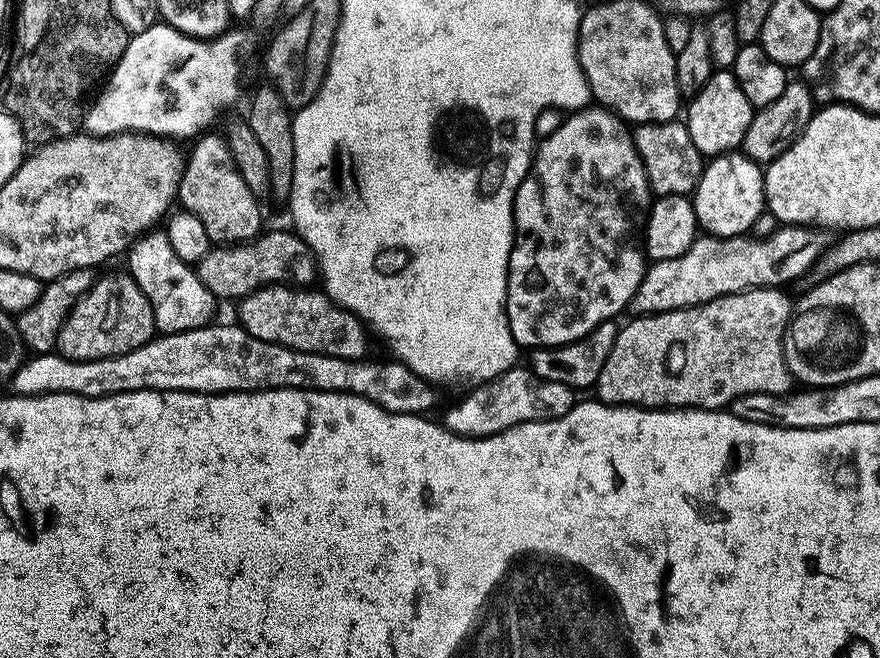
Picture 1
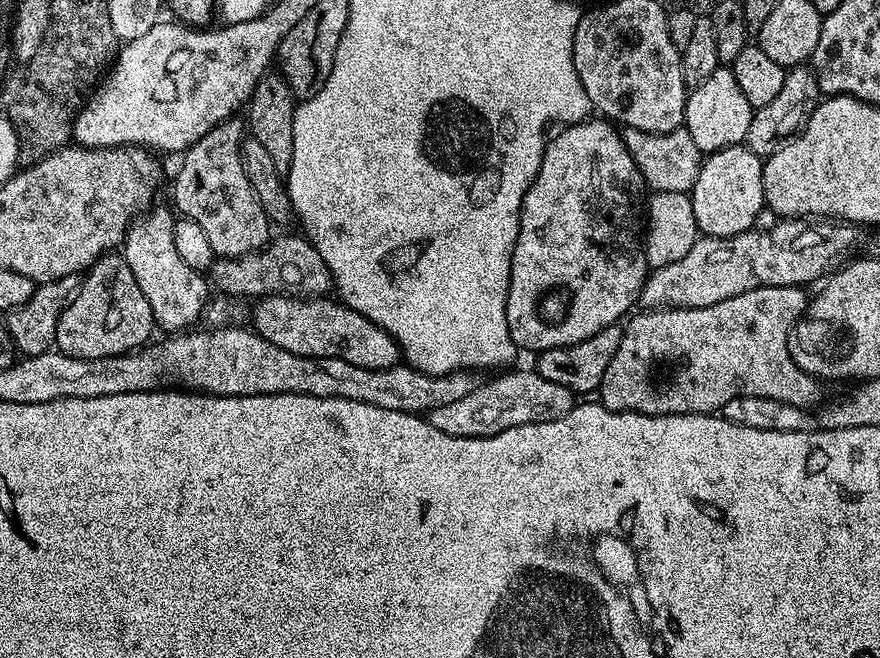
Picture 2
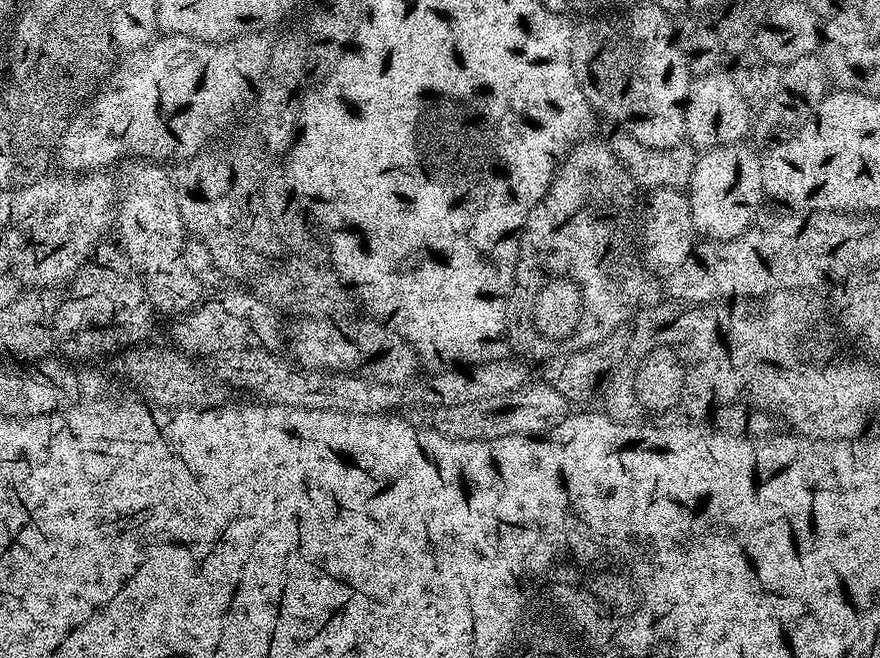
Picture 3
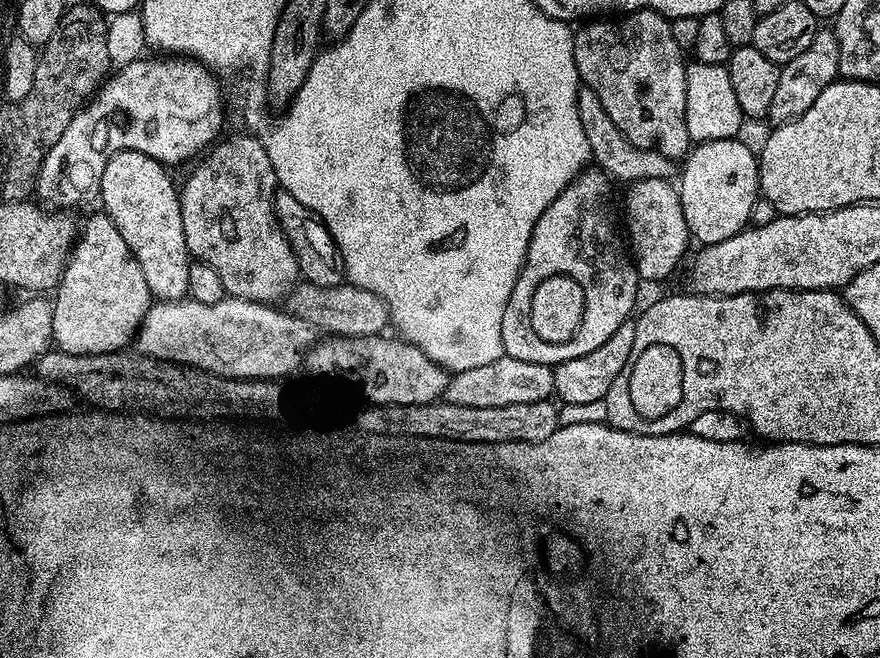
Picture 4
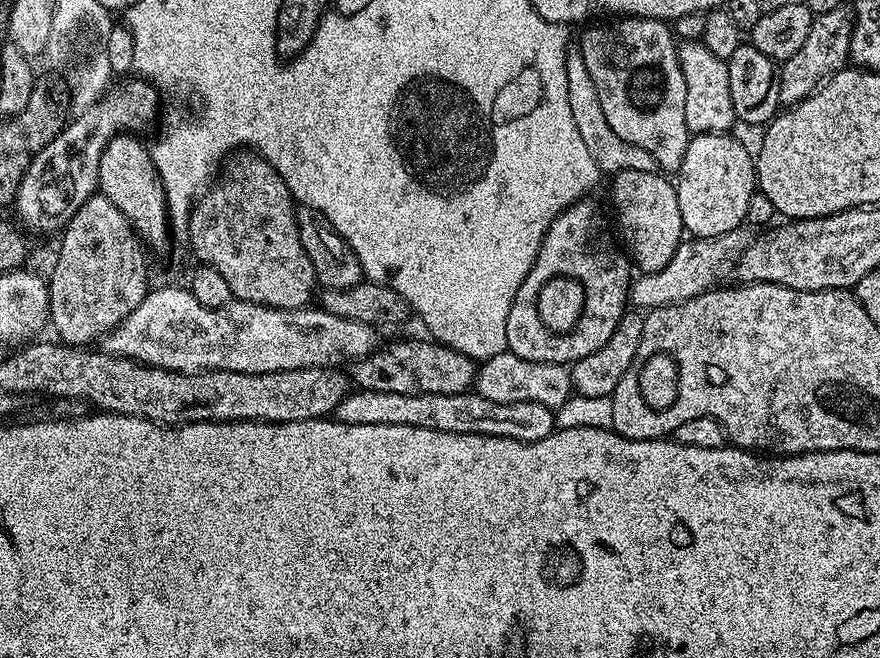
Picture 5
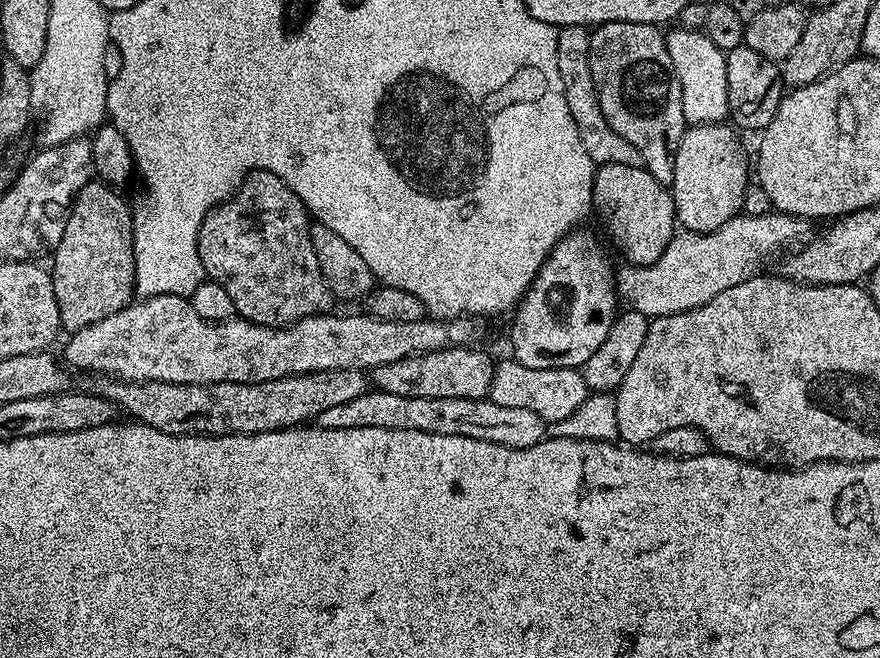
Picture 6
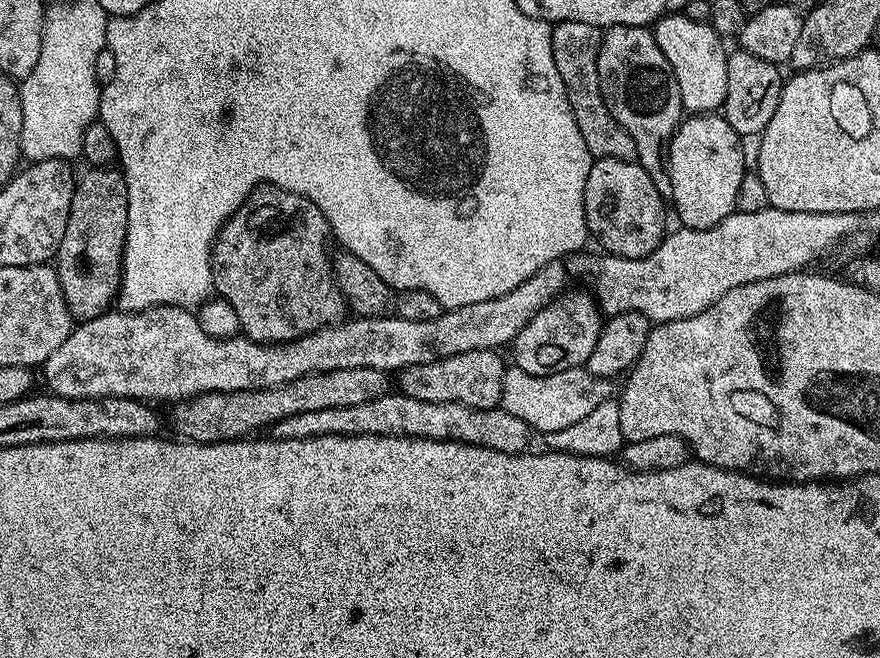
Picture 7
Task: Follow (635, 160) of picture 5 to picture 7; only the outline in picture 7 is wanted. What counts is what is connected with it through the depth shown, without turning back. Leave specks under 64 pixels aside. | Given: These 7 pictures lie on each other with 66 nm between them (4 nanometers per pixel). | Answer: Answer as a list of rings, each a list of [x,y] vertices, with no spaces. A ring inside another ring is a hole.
[[[567,20],[561,24],[552,24],[552,57],[554,58],[554,66],[558,66],[558,74],[566,86],[570,110],[574,110],[574,122],[582,134],[582,139],[586,141],[586,146],[590,150],[592,157],[598,160],[602,158],[636,160],[634,138],[630,138],[630,134],[626,134],[626,130],[622,130],[622,126],[618,126],[618,122],[610,114],[610,110],[602,98],[602,86],[598,82],[598,50],[600,49],[601,35],[601,29],[586,22],[570,22]]]

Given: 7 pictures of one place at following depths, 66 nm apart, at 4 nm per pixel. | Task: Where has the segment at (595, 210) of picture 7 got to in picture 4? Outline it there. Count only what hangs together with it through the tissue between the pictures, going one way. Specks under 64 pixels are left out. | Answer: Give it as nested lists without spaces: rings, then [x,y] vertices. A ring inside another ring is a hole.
[[[662,178],[634,180],[627,188],[628,193],[622,196],[622,216],[626,221],[632,258],[636,261],[636,272],[644,282],[664,280],[679,266],[684,251],[690,245],[686,214],[682,214],[680,189],[671,179]]]

